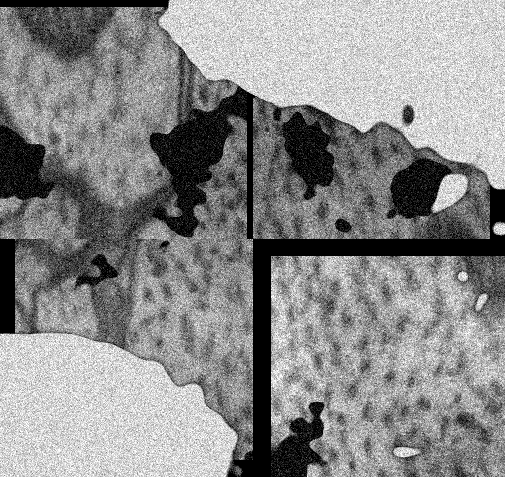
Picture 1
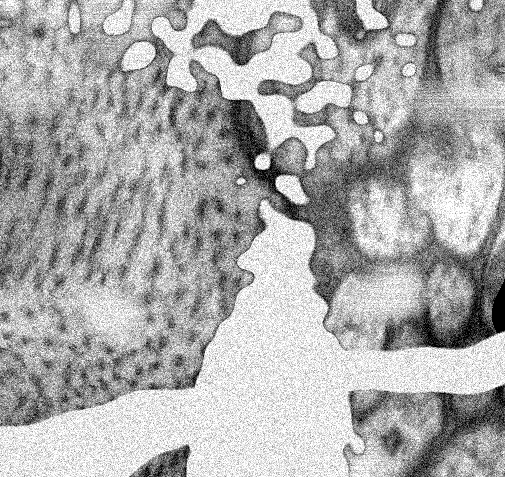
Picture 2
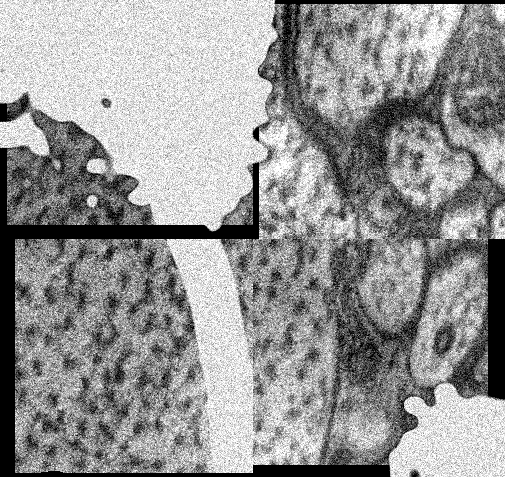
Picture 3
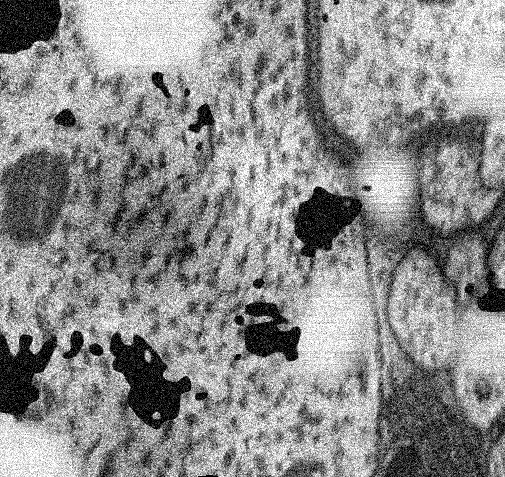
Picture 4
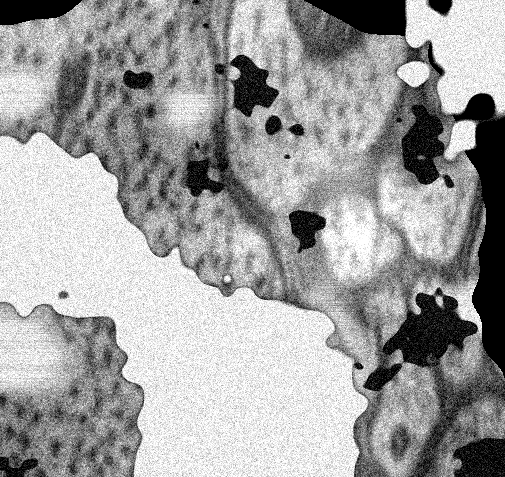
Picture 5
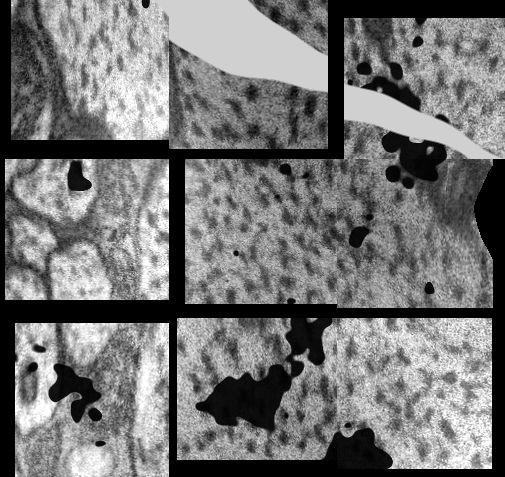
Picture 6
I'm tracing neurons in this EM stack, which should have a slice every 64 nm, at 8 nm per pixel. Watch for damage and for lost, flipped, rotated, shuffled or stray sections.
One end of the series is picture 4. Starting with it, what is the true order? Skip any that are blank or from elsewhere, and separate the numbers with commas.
4, 2, 5, 1, 6, 3

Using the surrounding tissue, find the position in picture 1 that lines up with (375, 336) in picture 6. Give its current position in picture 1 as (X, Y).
(396, 391)

